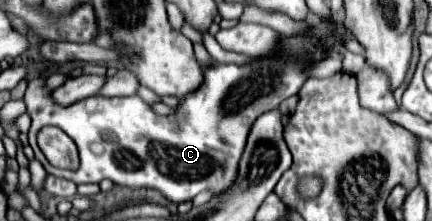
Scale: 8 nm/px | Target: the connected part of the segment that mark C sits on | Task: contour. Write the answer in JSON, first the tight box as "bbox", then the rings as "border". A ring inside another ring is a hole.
{"bbox":[24,18,350,204],"border":[[[326,18],[318,22],[316,26],[310,26],[306,34],[300,36],[280,36],[278,46],[272,54],[262,56],[262,58],[252,58],[248,64],[238,66],[238,64],[222,64],[214,62],[210,66],[204,66],[204,80],[200,88],[194,92],[186,94],[176,112],[170,116],[158,116],[152,112],[152,108],[140,98],[140,96],[130,96],[130,98],[96,98],[90,96],[88,100],[80,100],[80,104],[72,104],[68,108],[56,108],[52,100],[48,100],[50,90],[44,86],[44,78],[38,77],[28,82],[28,90],[24,94],[24,102],[28,106],[28,114],[32,118],[30,126],[30,146],[36,154],[36,158],[42,162],[48,174],[76,180],[76,184],[86,184],[86,182],[102,182],[104,178],[112,180],[118,186],[128,186],[128,188],[152,188],[158,190],[166,200],[174,204],[182,204],[192,200],[198,192],[210,190],[212,196],[224,194],[232,188],[238,176],[238,166],[240,158],[246,146],[246,138],[250,132],[250,126],[254,120],[268,110],[278,108],[278,104],[302,88],[302,84],[308,78],[308,68],[314,62],[320,62],[328,56],[338,56],[344,50],[346,40],[350,40],[350,32],[344,26],[342,18]],[[42,126],[58,126],[62,128],[78,146],[80,152],[80,168],[76,172],[70,170],[58,170],[54,168],[42,150],[36,144],[36,134]]]}

